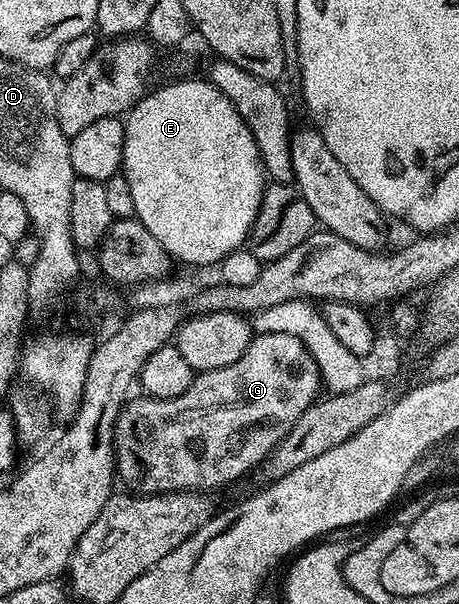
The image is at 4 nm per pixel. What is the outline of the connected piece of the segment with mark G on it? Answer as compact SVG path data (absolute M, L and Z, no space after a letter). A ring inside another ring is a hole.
M290 333L253 334L246 353L242 353L242 357L238 357L238 361L234 361L234 365L223 367L222 369L210 369L209 371L199 372L193 378L190 389L186 389L186 393L182 393L182 397L174 397L173 399L154 399L151 397L139 397L140 399L136 399L137 397L129 398L120 411L120 416L116 422L115 474L118 476L119 482L121 479L128 486L125 488L135 496L163 495L165 493L215 492L215 487L224 487L227 483L232 483L235 479L242 478L247 471L248 474L255 472L263 459L286 437L286 433L290 433L290 429L294 429L298 417L302 417L302 413L306 413L308 406L316 402L321 391L322 380L318 365L314 361L314 357L310 357L306 345L302 345L302 341L298 341L298 337L290 337Z

